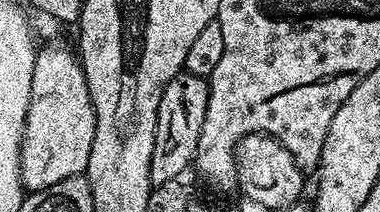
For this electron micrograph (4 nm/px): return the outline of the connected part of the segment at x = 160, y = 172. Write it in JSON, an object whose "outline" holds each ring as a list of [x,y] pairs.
{"outline":[[[181,71],[164,90],[160,98],[160,110],[156,122],[156,134],[152,146],[152,162],[150,163],[150,182],[157,186],[164,182],[179,179],[182,171],[194,163],[196,146],[200,142],[200,126],[204,126],[204,110],[208,110],[207,77],[193,76],[191,72]]]}

